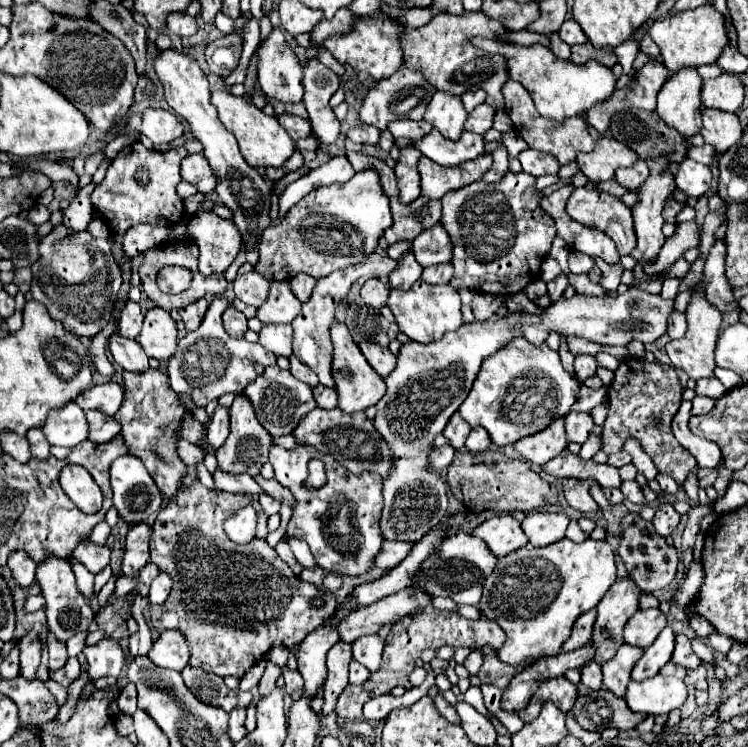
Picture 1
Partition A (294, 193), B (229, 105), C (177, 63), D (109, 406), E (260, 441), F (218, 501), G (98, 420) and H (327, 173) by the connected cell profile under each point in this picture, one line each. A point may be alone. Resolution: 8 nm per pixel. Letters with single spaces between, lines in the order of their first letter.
A H
B
C
D
E
F
G

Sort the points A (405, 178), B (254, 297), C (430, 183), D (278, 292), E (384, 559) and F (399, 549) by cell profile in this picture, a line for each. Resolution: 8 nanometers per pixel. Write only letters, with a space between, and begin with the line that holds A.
A
B
C
D
E F

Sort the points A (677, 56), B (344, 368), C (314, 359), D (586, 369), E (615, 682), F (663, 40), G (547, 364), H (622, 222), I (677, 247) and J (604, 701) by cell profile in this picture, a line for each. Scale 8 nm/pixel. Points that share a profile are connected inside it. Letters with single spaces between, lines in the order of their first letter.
A F
B
C
D
E
G
H
I
J

